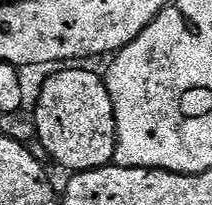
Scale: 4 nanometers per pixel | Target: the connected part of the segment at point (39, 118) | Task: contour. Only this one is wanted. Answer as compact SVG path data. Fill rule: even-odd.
M67 66L64 72L55 72L39 92L39 105L33 108L35 135L40 144L57 163L68 168L68 173L88 172L94 168L106 169L115 158L115 107L109 98L106 79L95 72L86 72L83 66Z

